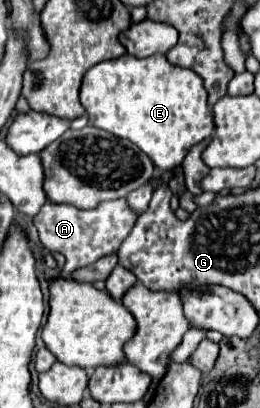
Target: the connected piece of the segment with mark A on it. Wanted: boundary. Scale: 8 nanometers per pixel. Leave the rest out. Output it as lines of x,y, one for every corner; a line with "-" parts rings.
47,201
43,209
33,217
33,225
39,231
39,241
49,251
59,251
65,255
65,265
59,277
67,279
75,269
91,265
99,257
117,253
121,241
129,235
137,221
137,215
129,209
127,201
105,201
105,205
97,205
97,209
81,211
73,209
73,205
57,205

